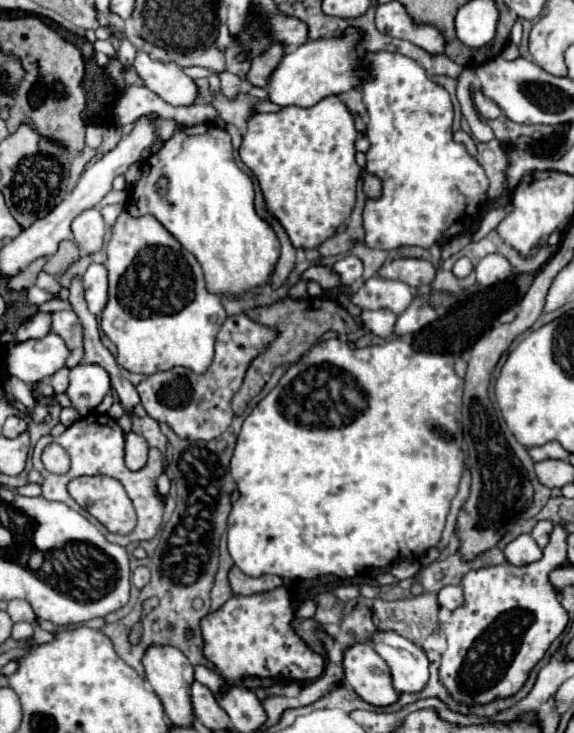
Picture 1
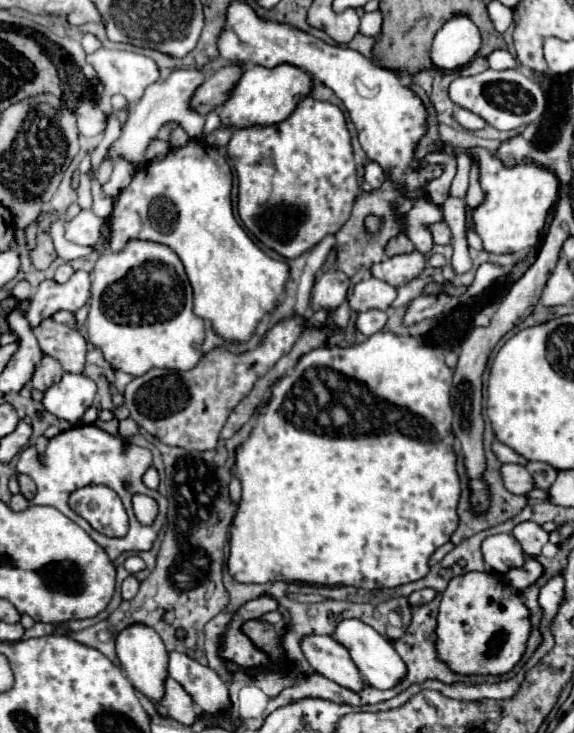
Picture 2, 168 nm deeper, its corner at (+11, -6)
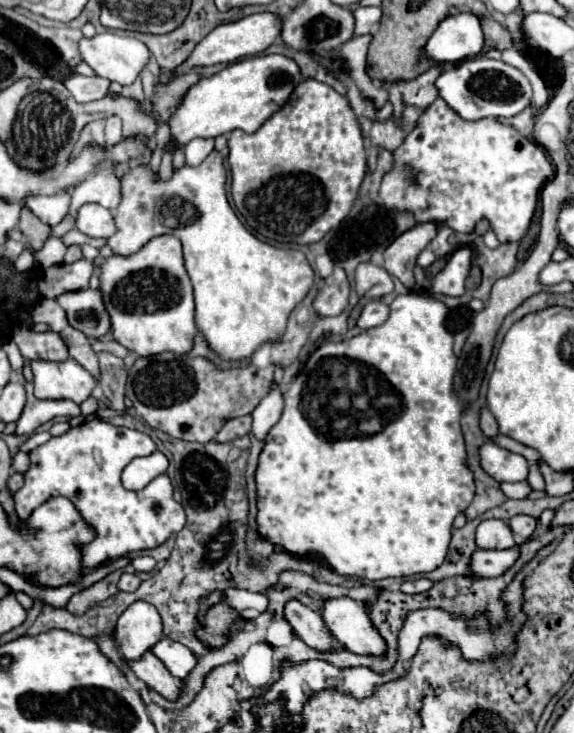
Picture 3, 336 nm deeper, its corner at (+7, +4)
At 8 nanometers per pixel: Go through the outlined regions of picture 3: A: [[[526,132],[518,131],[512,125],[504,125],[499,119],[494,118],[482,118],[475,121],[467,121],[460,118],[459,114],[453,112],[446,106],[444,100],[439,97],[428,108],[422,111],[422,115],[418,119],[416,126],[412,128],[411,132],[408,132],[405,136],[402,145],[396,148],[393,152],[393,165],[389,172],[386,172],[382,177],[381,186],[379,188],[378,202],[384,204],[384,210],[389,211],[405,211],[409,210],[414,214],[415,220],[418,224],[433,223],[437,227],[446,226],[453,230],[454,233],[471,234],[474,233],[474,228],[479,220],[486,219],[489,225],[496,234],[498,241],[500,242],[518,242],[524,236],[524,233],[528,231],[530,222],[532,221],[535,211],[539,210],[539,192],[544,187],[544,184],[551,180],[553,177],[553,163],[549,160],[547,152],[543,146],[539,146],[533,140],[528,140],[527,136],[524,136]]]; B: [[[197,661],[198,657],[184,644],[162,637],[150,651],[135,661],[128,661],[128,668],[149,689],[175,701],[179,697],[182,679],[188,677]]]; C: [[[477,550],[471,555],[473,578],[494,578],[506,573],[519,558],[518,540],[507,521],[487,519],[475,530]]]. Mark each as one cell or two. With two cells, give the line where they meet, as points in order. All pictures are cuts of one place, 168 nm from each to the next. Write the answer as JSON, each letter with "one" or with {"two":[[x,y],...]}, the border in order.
{"A":"one","B":{"two":[[149,651],[170,673],[181,680]]},"C":{"two":[[517,546],[505,549],[477,548]]}}

